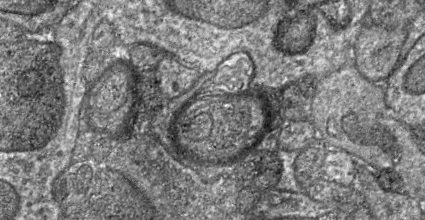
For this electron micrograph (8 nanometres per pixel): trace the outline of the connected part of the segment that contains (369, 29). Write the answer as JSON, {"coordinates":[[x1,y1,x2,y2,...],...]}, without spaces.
{"coordinates":[[367,23,358,35,353,64,367,80,383,83,398,65,407,28,386,28]]}

